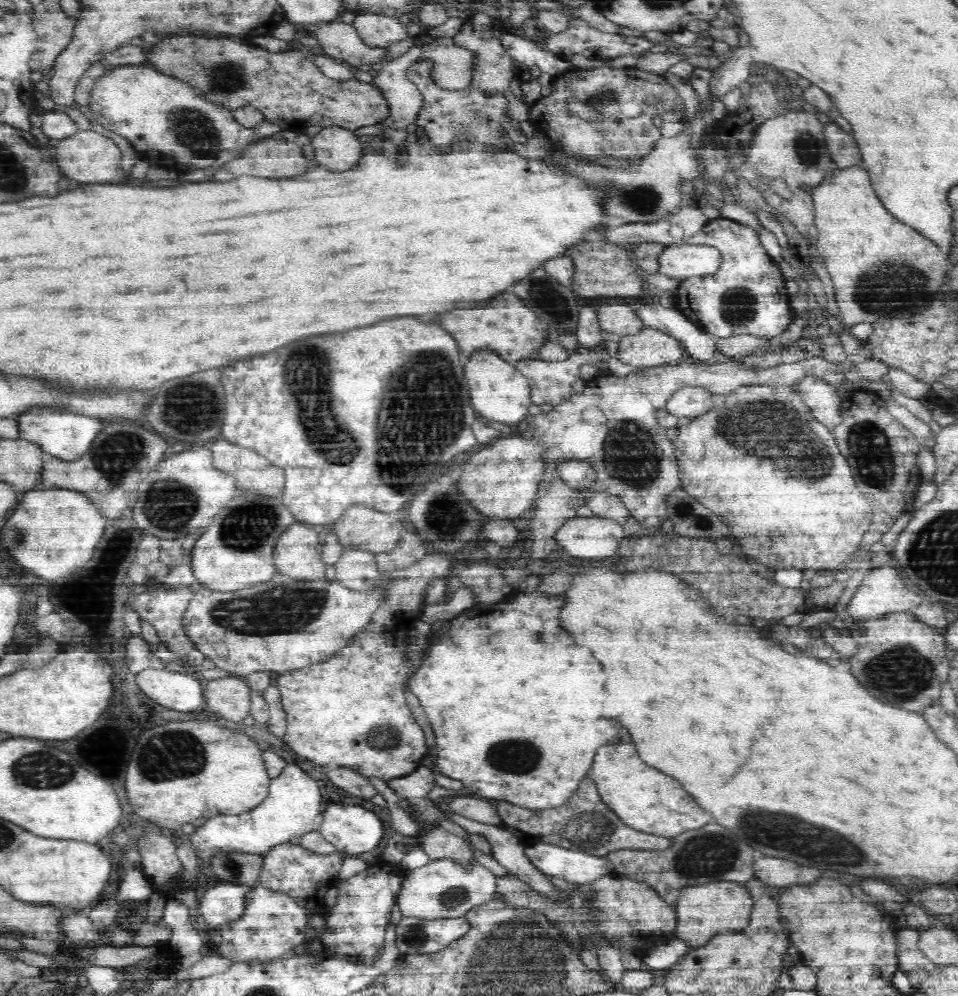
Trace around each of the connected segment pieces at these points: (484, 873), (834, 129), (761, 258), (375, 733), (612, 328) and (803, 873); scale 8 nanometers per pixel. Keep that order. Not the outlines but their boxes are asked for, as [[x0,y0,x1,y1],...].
[[396,857,496,920],[823,123,862,168],[676,216,796,342],[273,551,452,781],[596,304,645,338],[752,855,822,890]]

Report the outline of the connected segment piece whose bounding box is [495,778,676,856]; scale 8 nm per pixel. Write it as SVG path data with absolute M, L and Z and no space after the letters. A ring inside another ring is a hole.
M584 778L578 790L568 797L561 806L544 810L530 810L508 803L506 800L496 802L496 810L502 826L514 834L522 843L539 843L542 837L554 837L560 840L558 848L584 848L584 852L596 856L606 856L608 853L622 849L640 851L662 851L674 848L674 840L664 836L649 834L635 830L624 822L601 799L596 783L592 778Z

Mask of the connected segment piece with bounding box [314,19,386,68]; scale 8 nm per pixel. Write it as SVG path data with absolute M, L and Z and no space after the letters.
M340 20L320 22L315 25L315 38L326 55L334 59L345 60L356 68L362 64L372 65L381 57L386 58L385 47L374 47L364 44L358 37L354 25L346 24Z

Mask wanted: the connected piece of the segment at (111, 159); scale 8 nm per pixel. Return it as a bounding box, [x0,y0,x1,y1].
[55,128,122,182]

